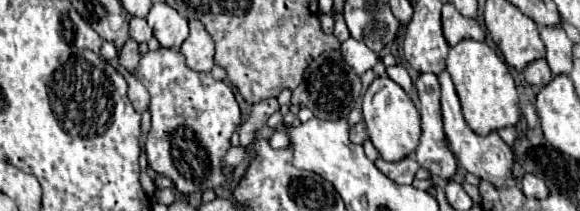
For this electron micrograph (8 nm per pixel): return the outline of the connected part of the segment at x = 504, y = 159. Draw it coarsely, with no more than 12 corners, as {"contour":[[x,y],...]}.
{"contour":[[447,70],[441,84],[443,130],[461,166],[495,186],[509,176],[511,148],[479,136],[463,120]]}

